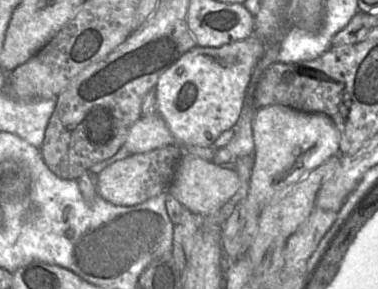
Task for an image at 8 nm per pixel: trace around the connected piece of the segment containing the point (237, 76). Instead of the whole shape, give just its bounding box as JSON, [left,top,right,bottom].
[155,34,263,147]

